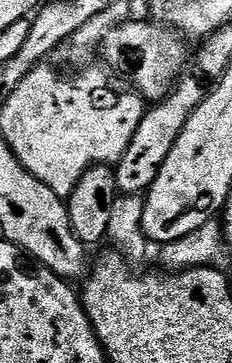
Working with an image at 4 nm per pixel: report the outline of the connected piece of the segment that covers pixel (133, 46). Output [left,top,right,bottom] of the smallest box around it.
[100,21,188,101]

